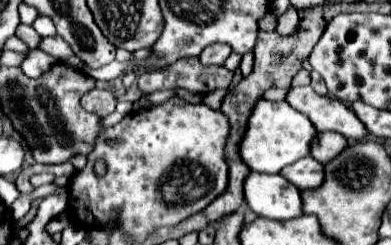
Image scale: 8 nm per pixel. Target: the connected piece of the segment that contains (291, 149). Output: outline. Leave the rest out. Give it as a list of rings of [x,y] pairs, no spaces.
[[[259,100],[253,106],[253,112],[247,120],[245,136],[241,136],[239,156],[255,172],[277,174],[277,172],[281,172],[281,168],[285,168],[309,154],[307,148],[311,146],[311,140],[315,134],[317,134],[317,130],[309,122],[309,118],[305,118],[301,112],[297,112],[289,104]]]

